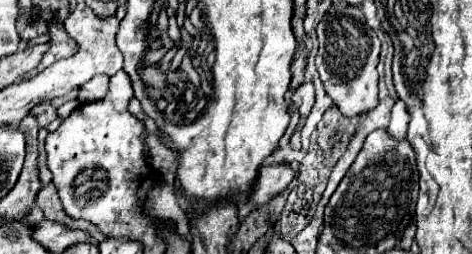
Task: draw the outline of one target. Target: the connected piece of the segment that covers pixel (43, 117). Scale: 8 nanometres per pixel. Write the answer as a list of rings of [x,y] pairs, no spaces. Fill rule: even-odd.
[[[48,102],[36,104],[32,112],[38,116],[38,124],[40,124],[40,128],[42,128],[42,126],[48,126],[48,124],[56,118],[56,108],[54,108],[52,104],[48,104]]]

